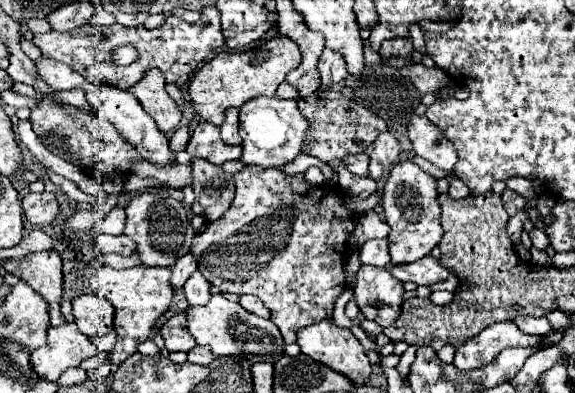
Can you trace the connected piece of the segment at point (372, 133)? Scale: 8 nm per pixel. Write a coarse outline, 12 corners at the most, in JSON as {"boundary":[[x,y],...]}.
{"boundary":[[334,90],[300,98],[310,124],[302,154],[330,162],[342,190],[372,196],[370,176],[342,164],[364,152],[386,122]]}

